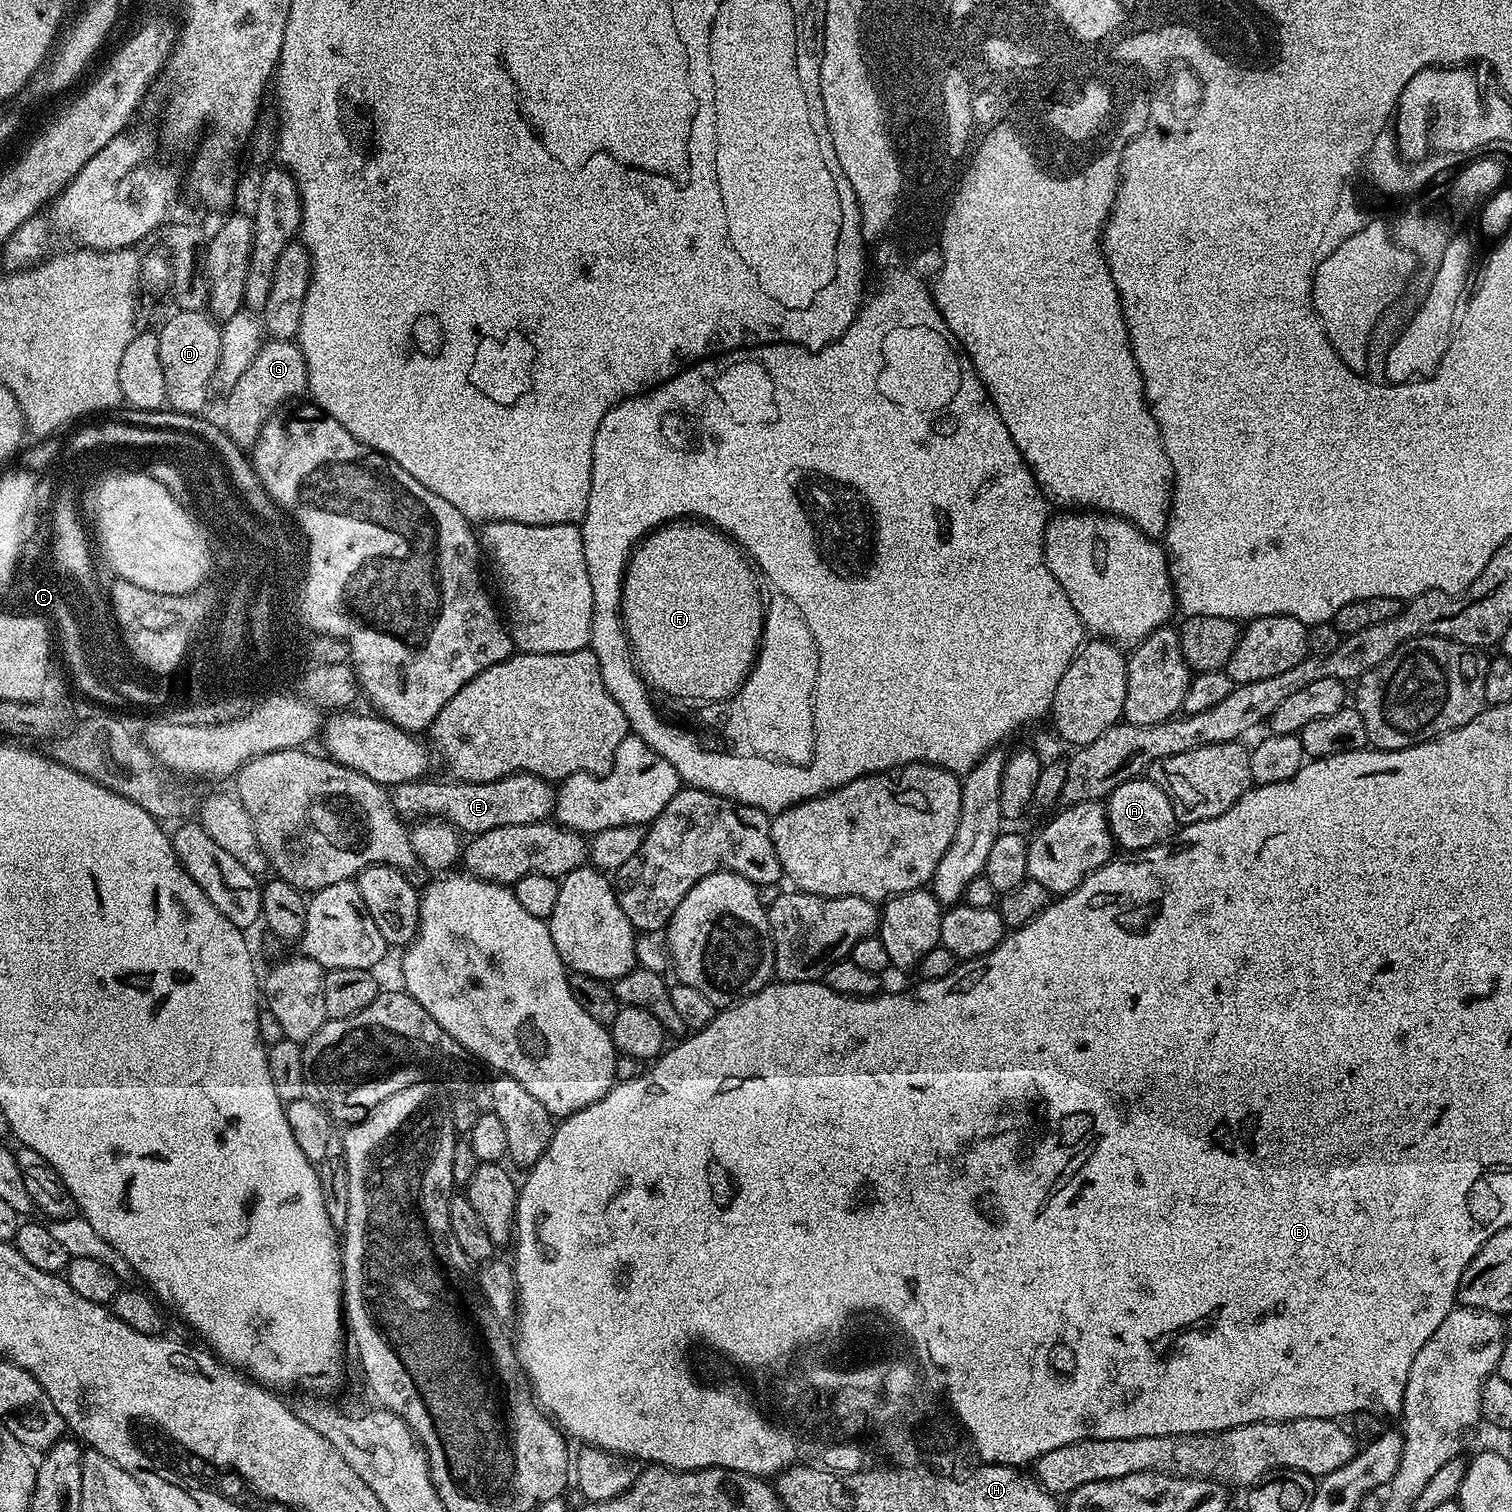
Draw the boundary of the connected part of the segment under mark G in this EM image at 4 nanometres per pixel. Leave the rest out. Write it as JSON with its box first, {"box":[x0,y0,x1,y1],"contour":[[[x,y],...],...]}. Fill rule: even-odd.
{"box":[222,339,308,449],"contour":[[[265,339],[238,382],[227,389],[222,428],[240,449],[251,449],[266,421],[277,415],[287,400],[307,392],[308,371],[299,344],[295,340]]]}

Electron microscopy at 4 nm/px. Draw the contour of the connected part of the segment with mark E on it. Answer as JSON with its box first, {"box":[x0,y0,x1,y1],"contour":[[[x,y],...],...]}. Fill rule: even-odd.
{"box":[391,772,556,834],"contour":[[[515,772],[494,782],[449,779],[448,784],[439,784],[428,779],[397,784],[391,789],[392,805],[401,818],[443,818],[461,834],[479,834],[486,830],[498,830],[498,826],[539,824],[547,821],[556,807],[553,785],[533,772]]]}

